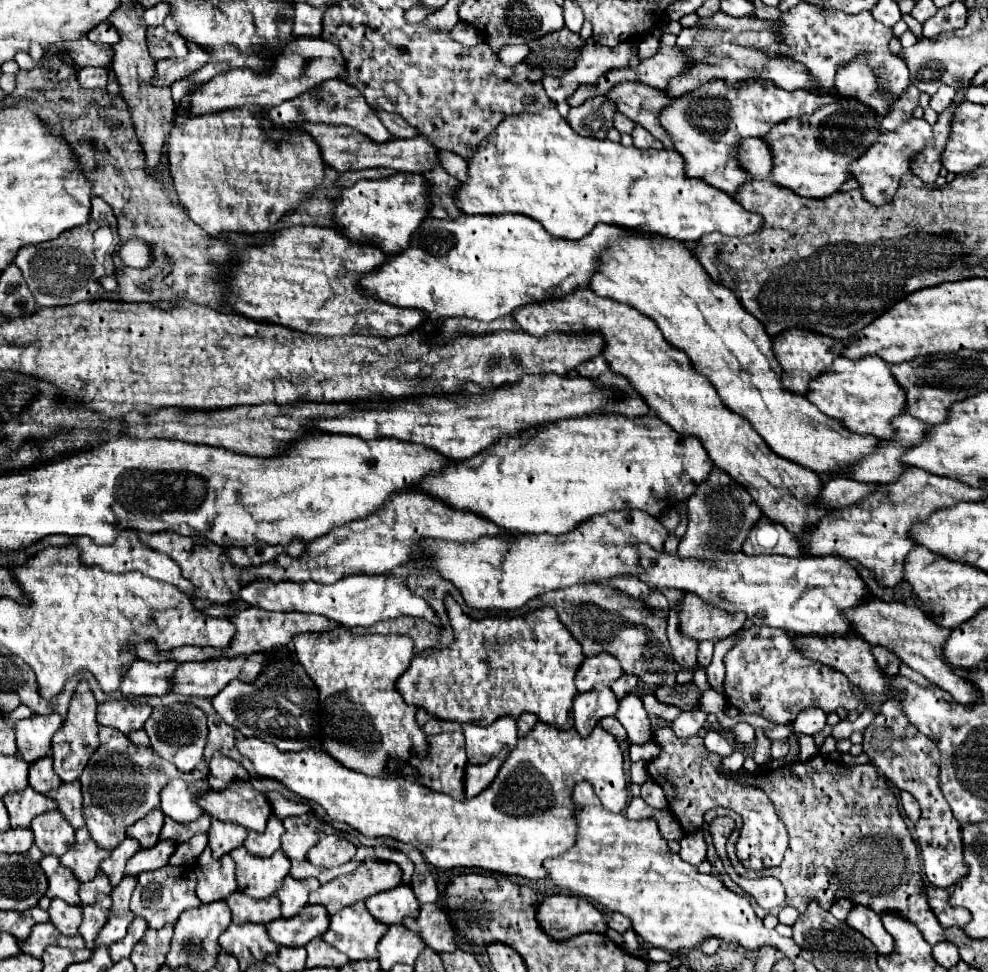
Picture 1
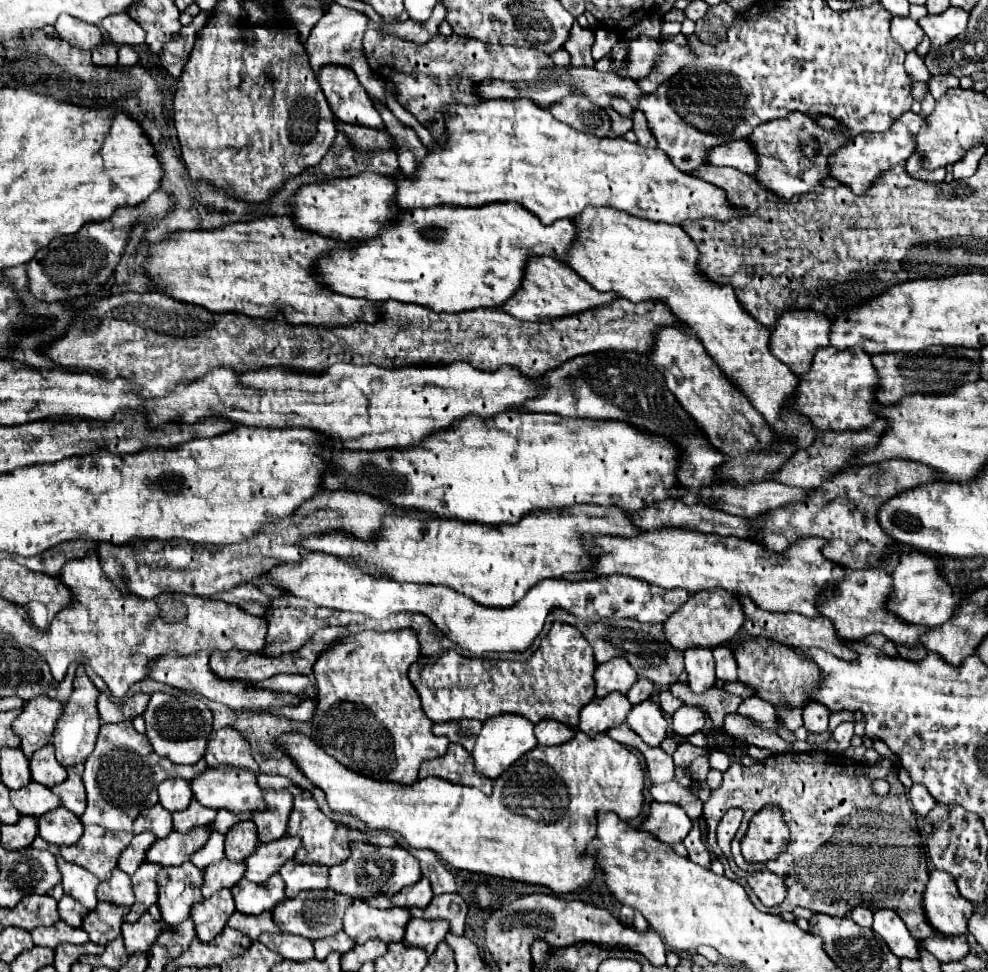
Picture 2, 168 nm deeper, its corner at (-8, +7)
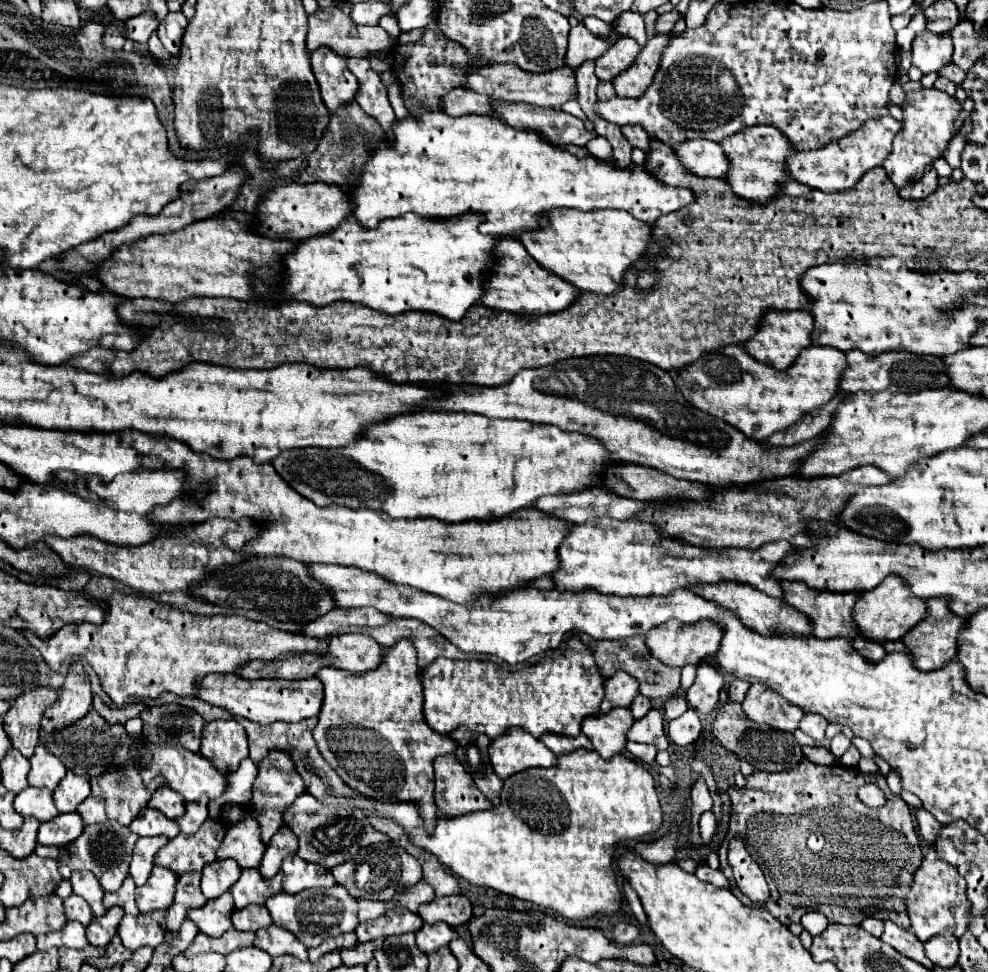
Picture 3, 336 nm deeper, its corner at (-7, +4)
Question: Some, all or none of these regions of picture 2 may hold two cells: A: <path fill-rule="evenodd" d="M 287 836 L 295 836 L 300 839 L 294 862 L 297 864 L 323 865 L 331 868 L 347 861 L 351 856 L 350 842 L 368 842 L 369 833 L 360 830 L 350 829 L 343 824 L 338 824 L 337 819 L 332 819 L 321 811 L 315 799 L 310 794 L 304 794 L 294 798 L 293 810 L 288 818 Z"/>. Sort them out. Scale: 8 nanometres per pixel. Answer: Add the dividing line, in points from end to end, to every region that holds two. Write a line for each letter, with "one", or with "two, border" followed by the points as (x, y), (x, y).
A: one

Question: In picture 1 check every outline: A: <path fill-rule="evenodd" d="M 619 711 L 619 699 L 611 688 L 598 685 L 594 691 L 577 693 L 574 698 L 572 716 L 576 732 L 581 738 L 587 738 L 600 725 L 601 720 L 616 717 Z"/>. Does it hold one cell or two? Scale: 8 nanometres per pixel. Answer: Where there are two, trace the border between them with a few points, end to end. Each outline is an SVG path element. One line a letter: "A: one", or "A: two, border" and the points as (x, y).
A: one

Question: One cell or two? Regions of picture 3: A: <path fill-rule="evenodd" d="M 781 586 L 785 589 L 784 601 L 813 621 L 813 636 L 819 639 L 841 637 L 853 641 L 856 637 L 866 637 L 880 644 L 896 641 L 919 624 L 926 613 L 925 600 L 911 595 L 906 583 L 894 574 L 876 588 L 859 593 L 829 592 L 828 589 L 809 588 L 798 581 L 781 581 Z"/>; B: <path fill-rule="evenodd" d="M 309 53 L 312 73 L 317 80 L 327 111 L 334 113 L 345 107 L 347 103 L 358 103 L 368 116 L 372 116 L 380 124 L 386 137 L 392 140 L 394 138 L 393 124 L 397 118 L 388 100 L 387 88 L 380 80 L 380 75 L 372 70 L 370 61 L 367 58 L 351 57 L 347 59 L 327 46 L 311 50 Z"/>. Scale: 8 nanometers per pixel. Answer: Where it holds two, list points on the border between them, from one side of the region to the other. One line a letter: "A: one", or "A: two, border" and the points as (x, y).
A: two, border (857, 593), (851, 616), (859, 636)
B: two, border (347, 59), (346, 67), (357, 80), (354, 101)

